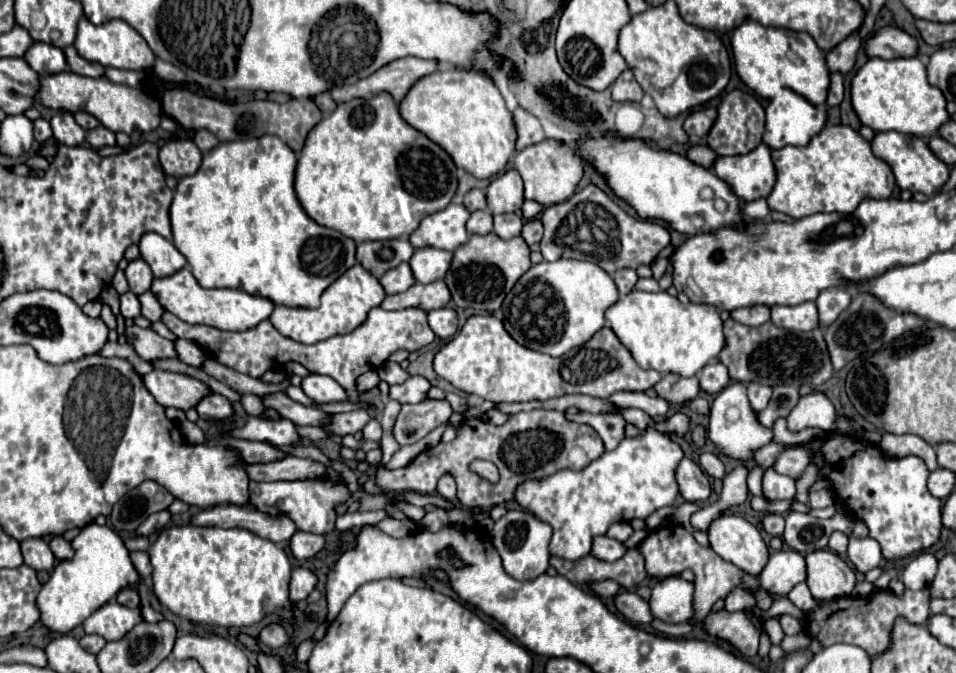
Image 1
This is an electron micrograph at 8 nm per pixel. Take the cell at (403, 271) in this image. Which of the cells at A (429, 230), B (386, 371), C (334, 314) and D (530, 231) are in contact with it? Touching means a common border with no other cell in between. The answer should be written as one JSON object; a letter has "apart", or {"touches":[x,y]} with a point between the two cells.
{"A":"apart","B":"apart","C":{"touches":[382,287]},"D":"apart"}

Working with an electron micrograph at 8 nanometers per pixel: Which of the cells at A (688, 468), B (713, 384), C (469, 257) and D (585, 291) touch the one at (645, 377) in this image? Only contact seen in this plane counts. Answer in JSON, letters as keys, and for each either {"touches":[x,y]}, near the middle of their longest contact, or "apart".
{"A":"apart","B":"apart","C":{"touches":[483,312]},"D":{"touches":[538,350]}}

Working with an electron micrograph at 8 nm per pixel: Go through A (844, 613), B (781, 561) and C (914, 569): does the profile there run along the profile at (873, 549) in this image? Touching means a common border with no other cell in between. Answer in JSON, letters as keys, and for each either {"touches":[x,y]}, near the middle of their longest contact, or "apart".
{"A":"apart","B":"apart","C":"apart"}

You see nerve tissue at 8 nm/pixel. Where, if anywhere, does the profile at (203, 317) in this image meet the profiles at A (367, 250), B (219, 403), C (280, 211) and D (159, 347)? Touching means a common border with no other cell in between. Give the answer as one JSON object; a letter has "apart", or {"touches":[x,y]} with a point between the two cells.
{"A":"apart","B":"apart","C":{"touches":[228,288]},"D":"apart"}

